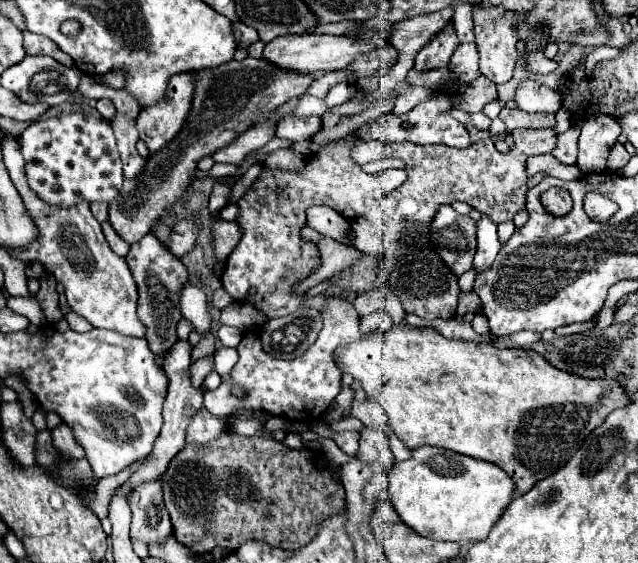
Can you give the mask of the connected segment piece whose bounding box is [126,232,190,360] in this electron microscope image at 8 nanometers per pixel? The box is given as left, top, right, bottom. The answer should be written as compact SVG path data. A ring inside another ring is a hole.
M152 232L130 246L126 262L138 284L138 316L146 328L144 338L148 340L150 350L156 354L156 360L162 360L178 342L176 324L182 318L182 312L178 312L178 292L182 290L182 280L186 280L190 272L176 256L172 256L162 246L162 242Z

